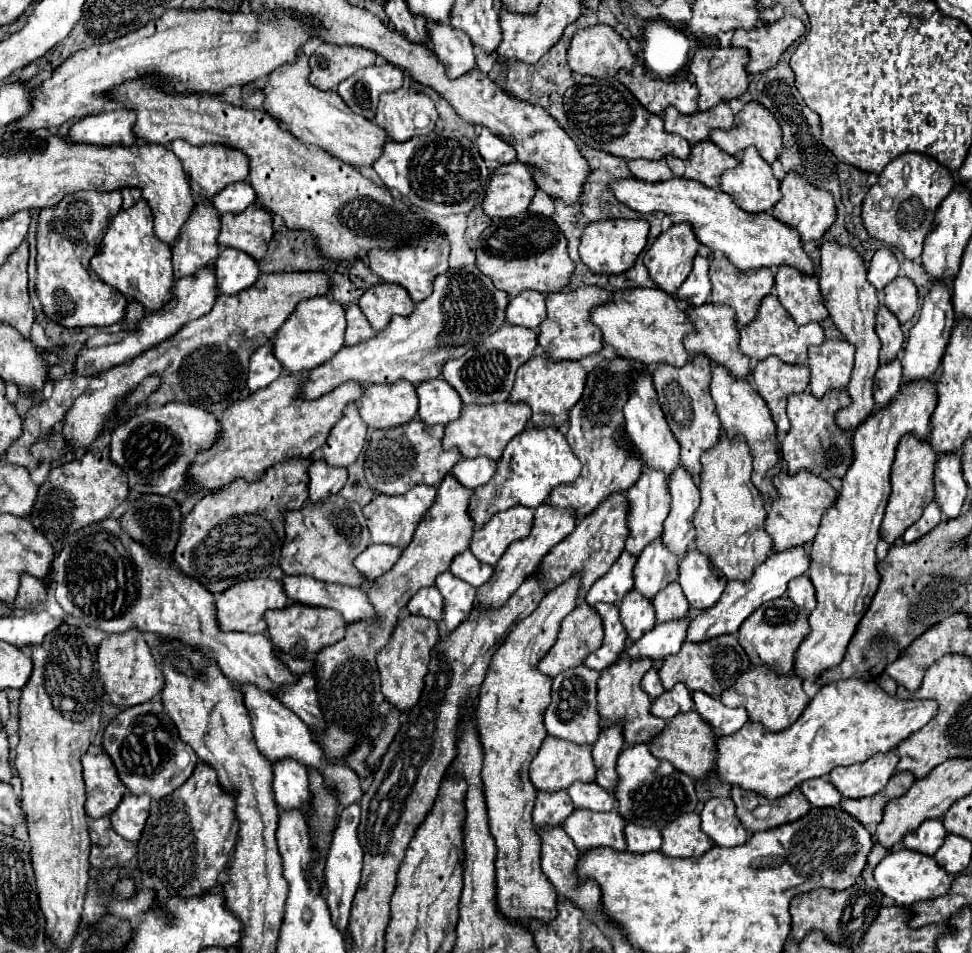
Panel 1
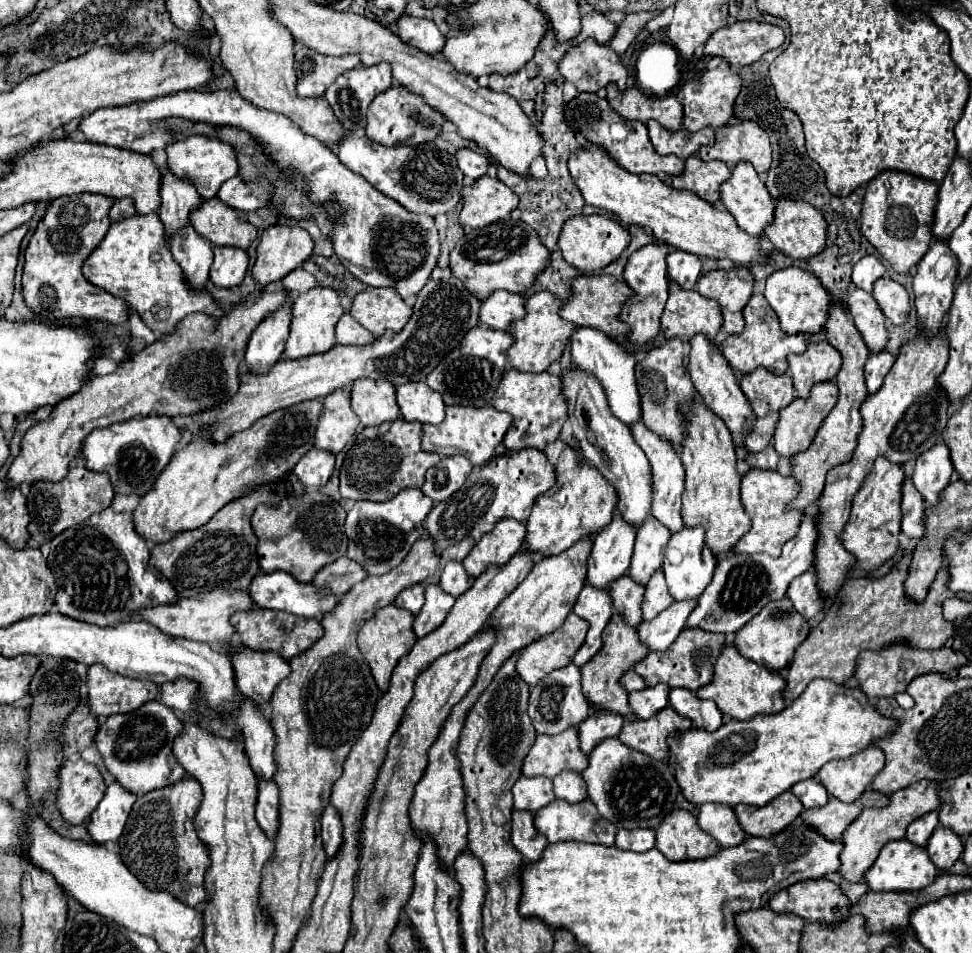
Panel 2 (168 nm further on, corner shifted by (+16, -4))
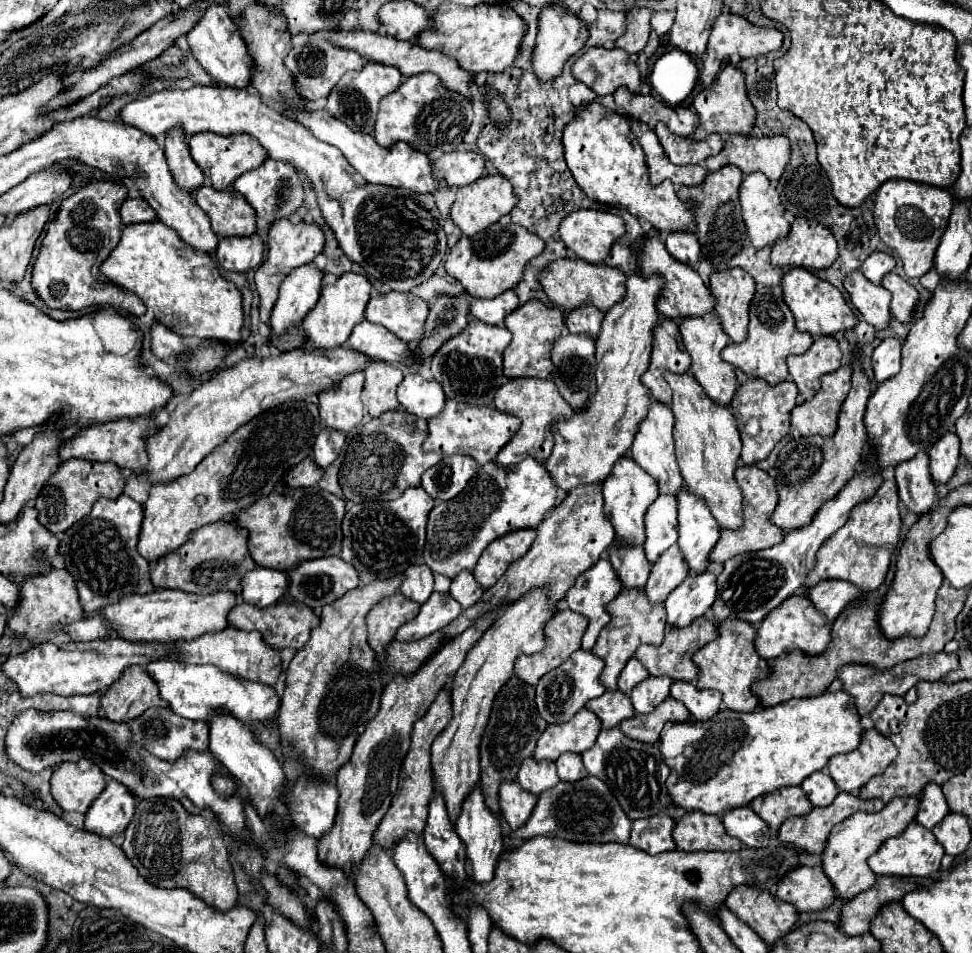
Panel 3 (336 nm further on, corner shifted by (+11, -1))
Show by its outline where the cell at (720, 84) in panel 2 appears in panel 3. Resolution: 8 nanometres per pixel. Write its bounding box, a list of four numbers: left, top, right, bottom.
[693,66,755,140]

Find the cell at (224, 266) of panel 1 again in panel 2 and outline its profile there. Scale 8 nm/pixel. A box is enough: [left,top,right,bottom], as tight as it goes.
[210,247,248,287]

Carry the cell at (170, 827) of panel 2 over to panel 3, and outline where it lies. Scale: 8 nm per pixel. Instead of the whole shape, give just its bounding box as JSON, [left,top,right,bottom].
[123,798,237,910]

